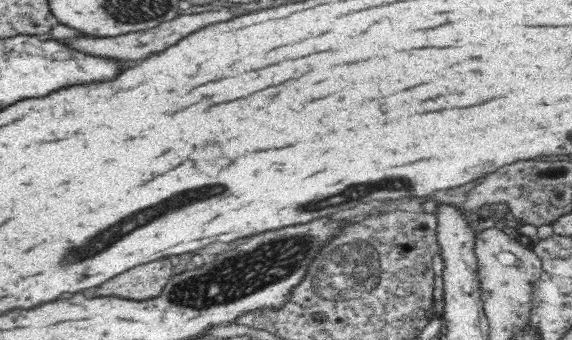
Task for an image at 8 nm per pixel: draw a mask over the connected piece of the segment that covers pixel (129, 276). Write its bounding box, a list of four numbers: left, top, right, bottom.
[95,258,173,300]

